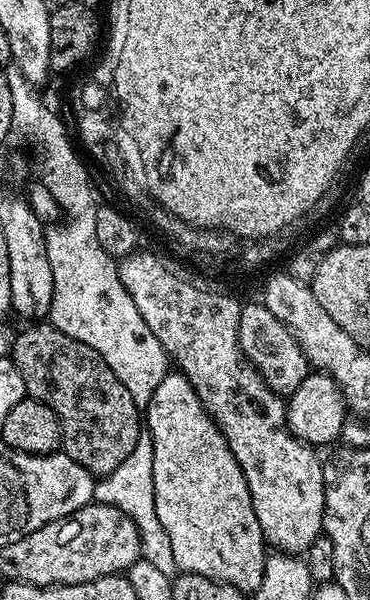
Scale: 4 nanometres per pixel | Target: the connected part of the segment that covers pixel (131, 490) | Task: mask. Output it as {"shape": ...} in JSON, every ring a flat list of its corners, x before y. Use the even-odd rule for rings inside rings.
{"shape":[[142,435,138,439,134,451,130,451,130,455,126,455,126,459,122,459,122,463,118,463,118,467,113,473,96,481,92,501,97,505,118,507,118,511,122,511,132,520,134,527,138,527,143,560,154,563,154,567,158,567,158,571,163,573,172,575,177,572,174,550,170,547,170,535,166,535,162,523,158,523,158,511,154,511,152,441,148,436]]}

